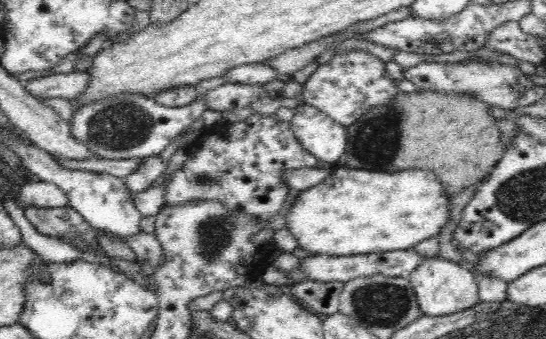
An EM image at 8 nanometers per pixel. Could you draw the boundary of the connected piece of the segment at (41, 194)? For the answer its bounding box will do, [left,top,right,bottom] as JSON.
[18,180,68,209]

